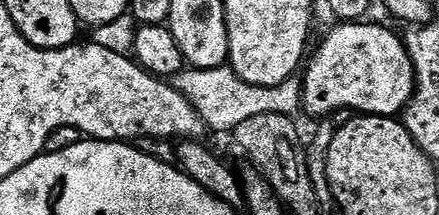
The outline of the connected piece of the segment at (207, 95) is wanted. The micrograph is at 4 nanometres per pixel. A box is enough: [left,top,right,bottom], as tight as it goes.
[171,64,302,133]

